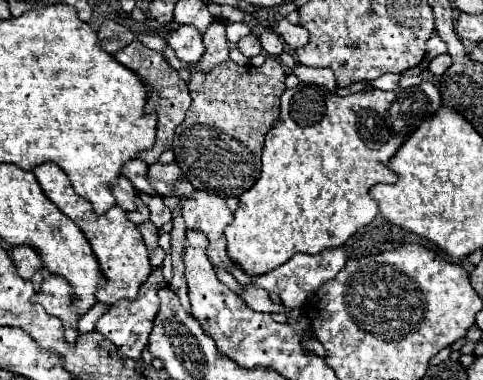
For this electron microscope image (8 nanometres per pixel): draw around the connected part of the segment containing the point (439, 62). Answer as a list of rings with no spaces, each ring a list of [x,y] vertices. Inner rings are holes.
[[[444,53],[444,55],[434,57],[434,59],[430,61],[430,67],[428,67],[428,69],[430,69],[434,75],[440,75],[440,73],[444,73],[450,65],[452,65],[452,59],[450,59],[448,53]]]

